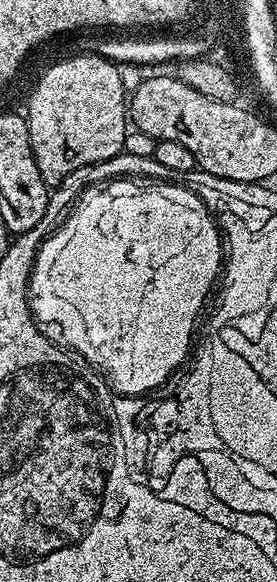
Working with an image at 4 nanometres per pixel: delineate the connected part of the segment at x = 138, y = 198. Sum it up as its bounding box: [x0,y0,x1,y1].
[30,176,225,392]

